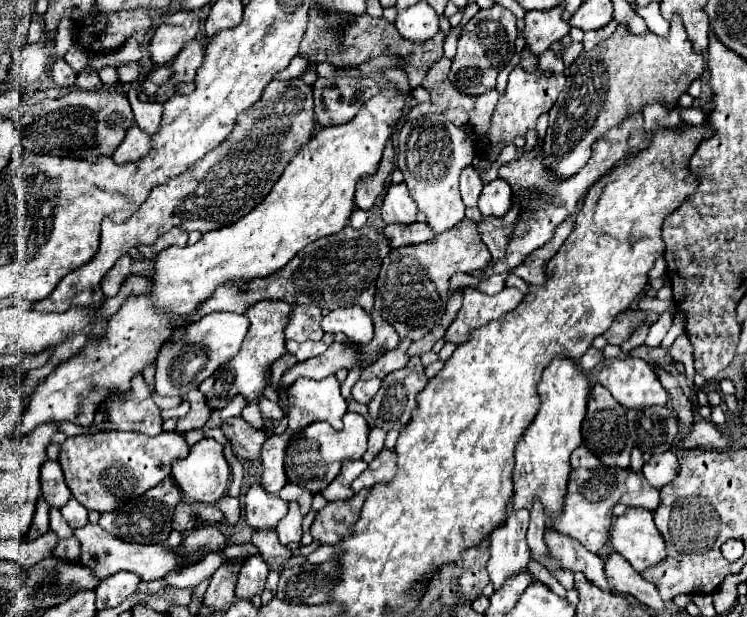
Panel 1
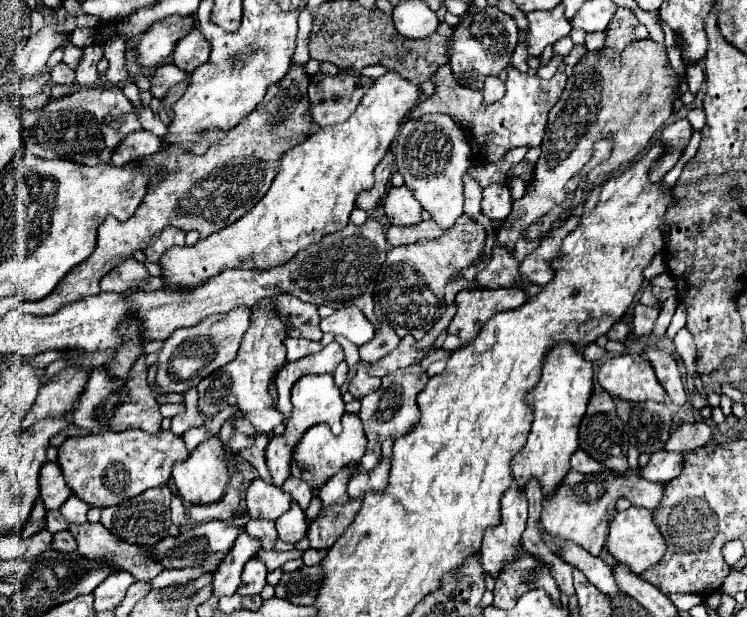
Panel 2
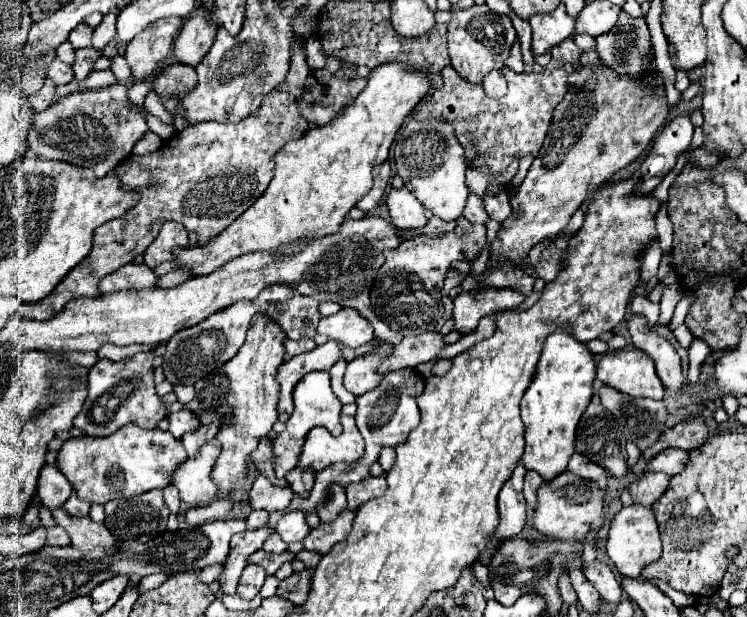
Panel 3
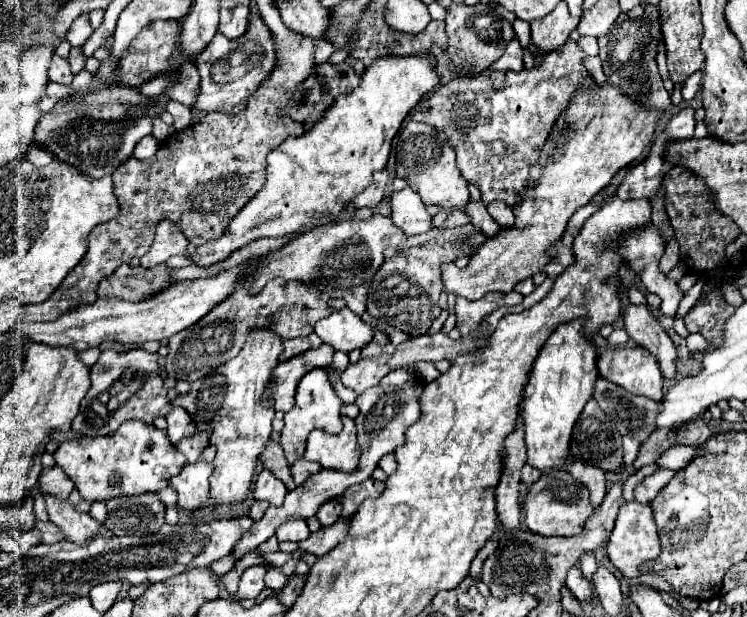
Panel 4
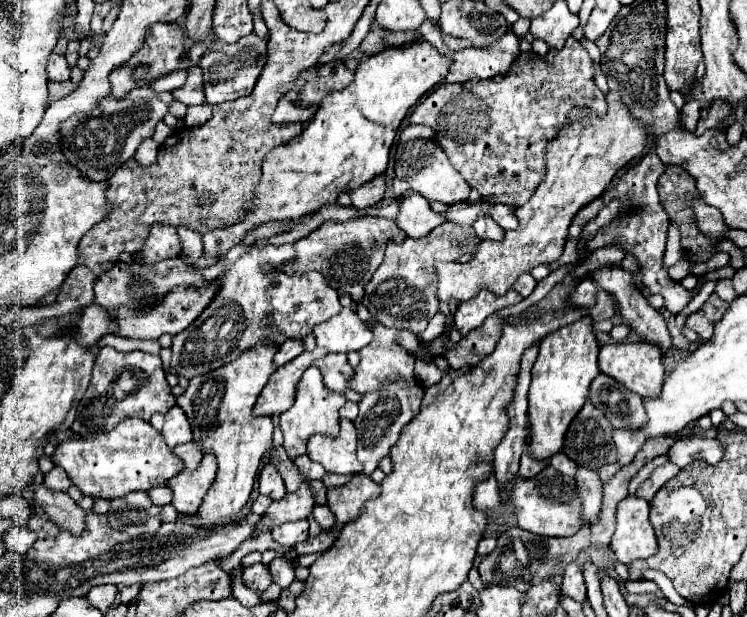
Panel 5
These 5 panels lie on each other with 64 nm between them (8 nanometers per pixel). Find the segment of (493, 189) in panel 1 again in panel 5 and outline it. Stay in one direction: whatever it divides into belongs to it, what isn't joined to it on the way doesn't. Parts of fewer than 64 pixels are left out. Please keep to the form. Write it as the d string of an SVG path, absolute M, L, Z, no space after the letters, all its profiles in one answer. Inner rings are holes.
M494 204L488 212L504 230L512 230L516 228L516 216L514 216L514 208L508 208L506 204Z

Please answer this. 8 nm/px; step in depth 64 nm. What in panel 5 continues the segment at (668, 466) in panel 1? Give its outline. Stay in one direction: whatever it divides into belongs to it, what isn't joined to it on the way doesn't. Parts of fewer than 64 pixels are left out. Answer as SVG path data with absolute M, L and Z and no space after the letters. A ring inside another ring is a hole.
M688 438L676 440L676 444L668 450L668 460L678 468L686 468L694 460L706 460L716 464L722 458L722 446L716 438Z

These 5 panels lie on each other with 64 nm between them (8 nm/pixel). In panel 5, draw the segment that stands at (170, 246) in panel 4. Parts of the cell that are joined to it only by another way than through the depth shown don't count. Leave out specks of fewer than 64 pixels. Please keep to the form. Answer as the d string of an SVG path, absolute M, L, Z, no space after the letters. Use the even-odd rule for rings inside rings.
M156 224L146 240L144 252L138 256L142 264L156 264L166 258L176 258L182 252L182 242L174 226Z

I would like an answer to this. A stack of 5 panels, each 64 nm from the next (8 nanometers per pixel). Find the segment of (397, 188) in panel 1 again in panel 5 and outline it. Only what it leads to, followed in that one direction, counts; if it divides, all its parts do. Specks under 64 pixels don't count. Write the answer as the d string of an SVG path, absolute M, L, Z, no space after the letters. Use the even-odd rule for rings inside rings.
M406 190L400 200L400 212L396 216L396 224L410 236L410 238L422 238L436 226L440 226L444 220L440 220L440 214L432 212L428 206L428 200L420 196L414 190Z

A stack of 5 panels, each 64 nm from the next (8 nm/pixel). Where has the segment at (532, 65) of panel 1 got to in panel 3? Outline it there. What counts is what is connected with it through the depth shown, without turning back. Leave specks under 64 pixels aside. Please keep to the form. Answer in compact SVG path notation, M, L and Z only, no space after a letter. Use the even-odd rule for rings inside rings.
M518 42L512 46L512 52L510 52L508 60L506 60L506 66L512 68L514 72L524 72L524 62L522 62L522 54L520 54L520 44Z

